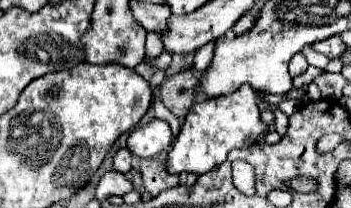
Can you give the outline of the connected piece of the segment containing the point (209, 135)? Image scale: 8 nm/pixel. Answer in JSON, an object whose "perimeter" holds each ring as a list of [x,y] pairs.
{"perimeter":[[[241,85],[235,93],[227,97],[207,99],[193,103],[189,109],[185,123],[181,127],[179,137],[173,141],[173,147],[167,155],[167,171],[169,173],[197,173],[203,175],[215,167],[219,167],[229,151],[245,149],[257,141],[261,133],[267,131],[267,125],[259,117],[259,97],[249,85]]]}

